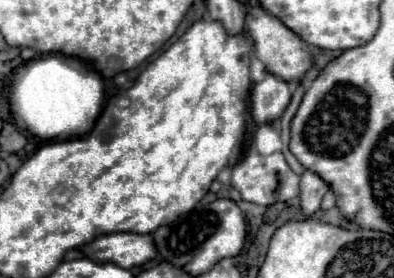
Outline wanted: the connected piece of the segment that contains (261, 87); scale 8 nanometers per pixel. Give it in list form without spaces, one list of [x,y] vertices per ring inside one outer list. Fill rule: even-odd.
[[[266,72],[264,80],[254,84],[250,92],[252,102],[252,118],[256,124],[274,122],[282,116],[286,106],[290,104],[292,90],[290,84],[284,80],[278,80],[270,72]]]

